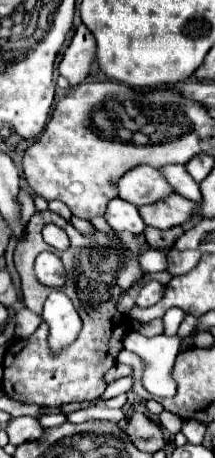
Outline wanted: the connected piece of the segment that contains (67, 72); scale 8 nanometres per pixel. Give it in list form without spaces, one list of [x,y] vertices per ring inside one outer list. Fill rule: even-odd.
[[[81,23],[75,29],[73,39],[63,53],[63,59],[59,63],[59,73],[69,81],[69,85],[75,87],[87,79],[93,61],[95,61],[95,37]]]

